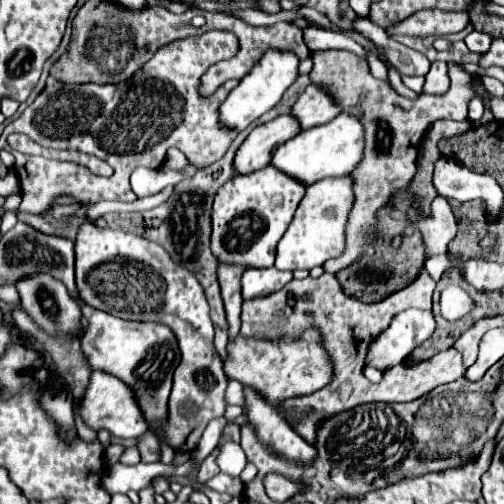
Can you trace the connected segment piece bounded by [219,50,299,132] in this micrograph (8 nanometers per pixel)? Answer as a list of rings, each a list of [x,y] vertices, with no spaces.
[[[269,50],[263,54],[259,64],[247,74],[237,88],[231,90],[227,100],[219,106],[219,124],[227,130],[245,130],[253,120],[269,112],[283,96],[283,92],[295,82],[297,78],[297,64],[299,58],[293,52],[279,52],[279,50]]]

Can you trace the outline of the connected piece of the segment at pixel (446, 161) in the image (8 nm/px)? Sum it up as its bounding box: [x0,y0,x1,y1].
[433,158,503,220]

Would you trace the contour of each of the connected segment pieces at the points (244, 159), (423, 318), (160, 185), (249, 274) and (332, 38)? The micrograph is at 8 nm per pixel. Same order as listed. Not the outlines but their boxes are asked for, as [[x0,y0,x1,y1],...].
[[235,114,299,174],[367,308,435,370],[131,164,199,198],[241,266,293,300],[303,27,367,60]]

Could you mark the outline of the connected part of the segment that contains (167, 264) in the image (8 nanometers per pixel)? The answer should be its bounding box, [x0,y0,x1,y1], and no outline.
[75,206,227,452]

